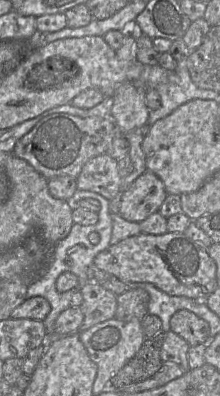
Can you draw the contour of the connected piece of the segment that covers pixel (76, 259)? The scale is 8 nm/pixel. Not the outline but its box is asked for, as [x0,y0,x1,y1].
[26,188,112,343]

